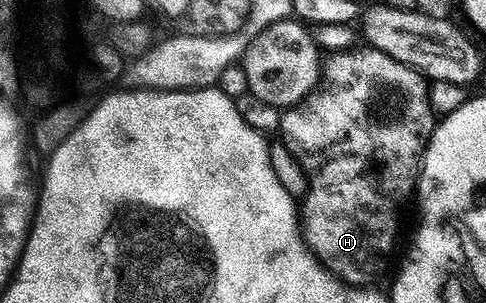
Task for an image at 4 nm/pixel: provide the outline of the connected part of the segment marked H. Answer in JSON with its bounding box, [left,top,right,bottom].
[279,48,435,287]

